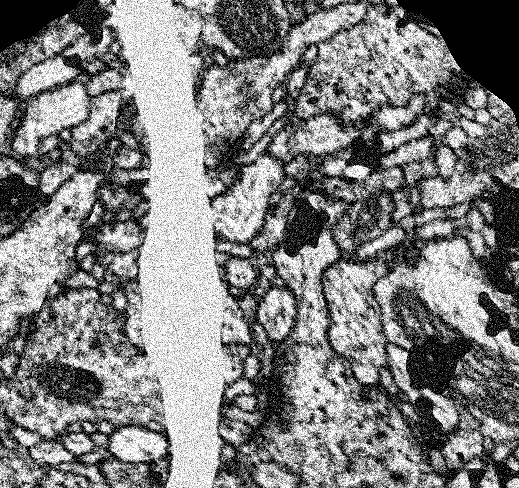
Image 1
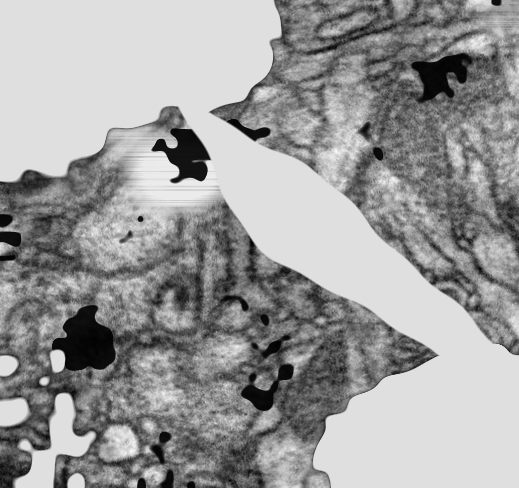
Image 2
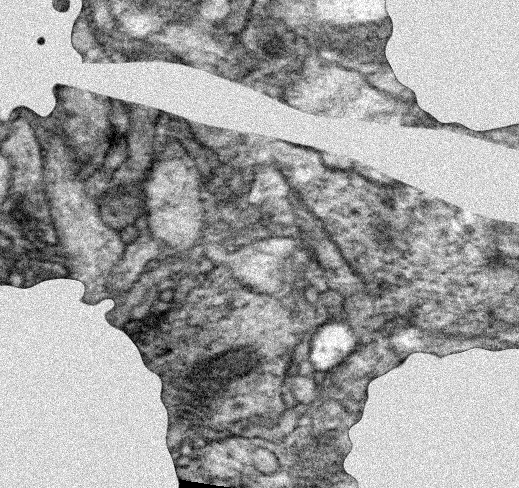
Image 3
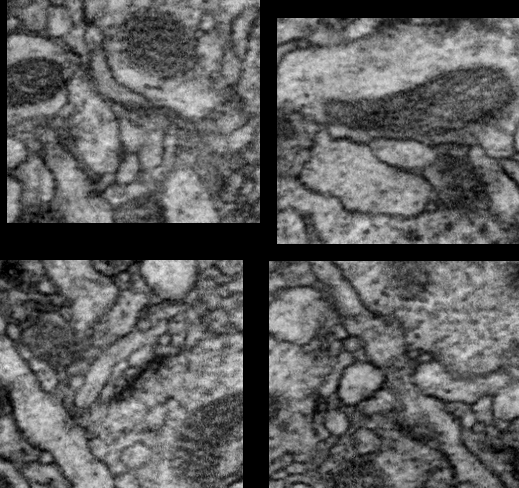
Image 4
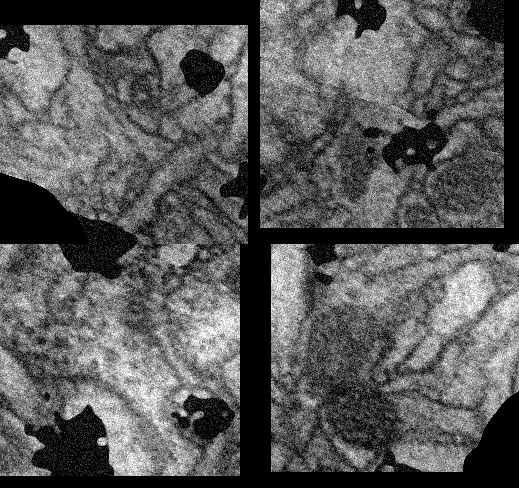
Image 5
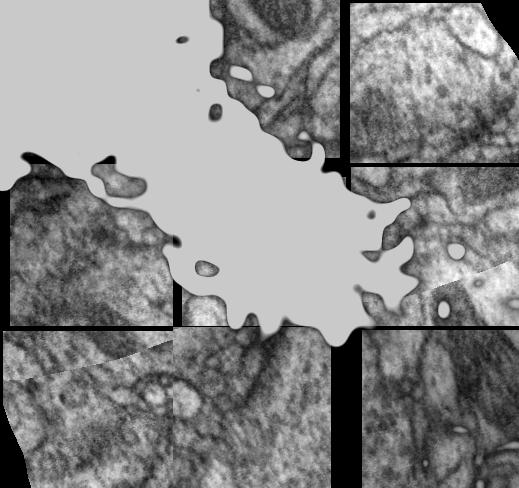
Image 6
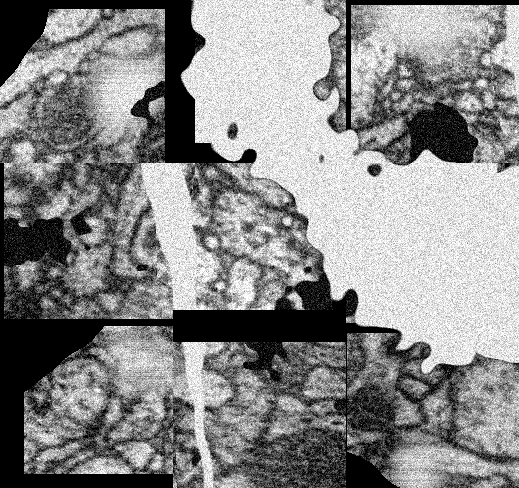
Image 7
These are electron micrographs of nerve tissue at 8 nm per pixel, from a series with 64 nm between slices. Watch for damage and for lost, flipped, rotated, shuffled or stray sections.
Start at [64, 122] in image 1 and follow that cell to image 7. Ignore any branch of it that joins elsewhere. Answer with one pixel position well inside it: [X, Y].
[78, 15]

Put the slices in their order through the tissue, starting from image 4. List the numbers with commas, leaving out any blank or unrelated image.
4, 3, 6, 1, 5, 2, 7

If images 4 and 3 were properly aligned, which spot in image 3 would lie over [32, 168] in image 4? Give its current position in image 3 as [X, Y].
[22, 142]

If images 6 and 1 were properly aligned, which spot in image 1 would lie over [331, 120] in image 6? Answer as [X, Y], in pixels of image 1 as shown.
[316, 133]

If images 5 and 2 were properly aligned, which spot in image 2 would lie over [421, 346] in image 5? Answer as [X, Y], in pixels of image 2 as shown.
[473, 184]

